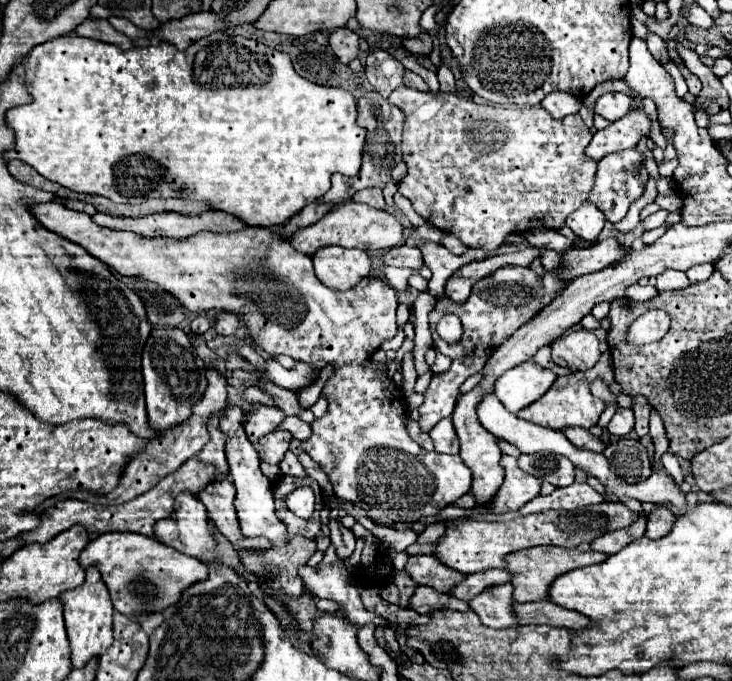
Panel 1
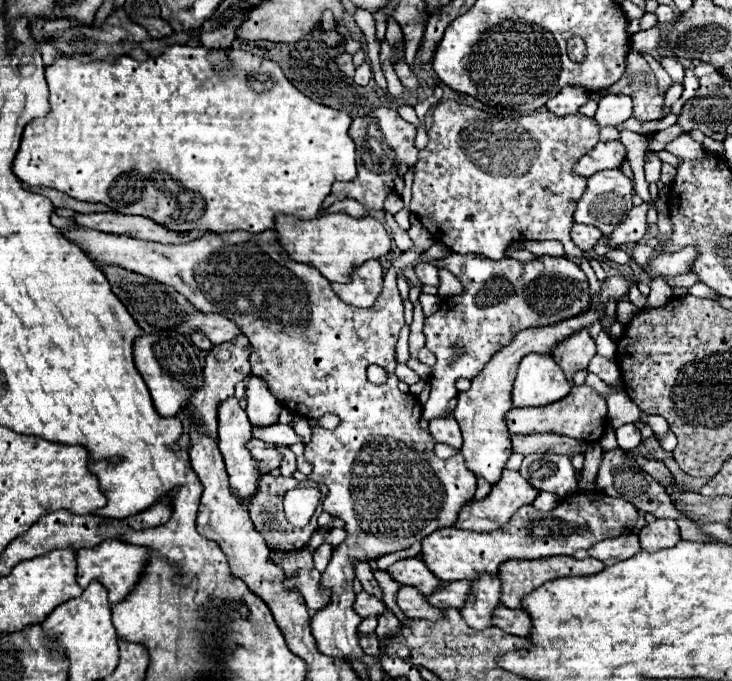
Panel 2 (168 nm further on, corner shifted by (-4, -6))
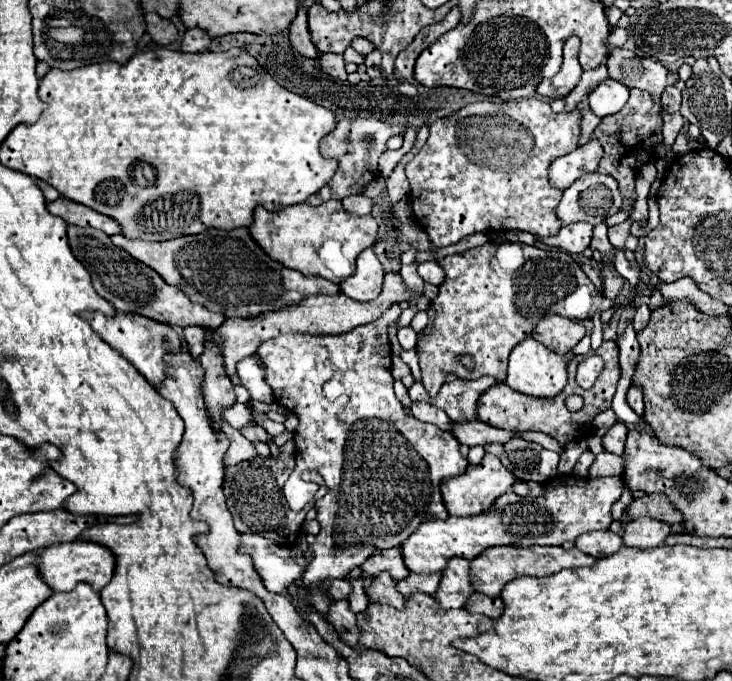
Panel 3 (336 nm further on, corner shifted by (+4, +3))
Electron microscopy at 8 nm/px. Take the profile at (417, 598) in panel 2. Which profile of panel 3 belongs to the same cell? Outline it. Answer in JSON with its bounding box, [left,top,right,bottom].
[366,573,404,609]

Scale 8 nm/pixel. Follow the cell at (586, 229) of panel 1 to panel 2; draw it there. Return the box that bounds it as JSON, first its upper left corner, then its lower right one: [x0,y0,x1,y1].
[572,224,602,252]

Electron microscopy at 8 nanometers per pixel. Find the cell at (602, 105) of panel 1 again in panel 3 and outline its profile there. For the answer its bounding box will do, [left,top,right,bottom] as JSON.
[590,79,628,117]

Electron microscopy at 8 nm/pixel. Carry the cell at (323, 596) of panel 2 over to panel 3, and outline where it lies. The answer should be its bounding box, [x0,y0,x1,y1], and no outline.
[240,535,304,595]

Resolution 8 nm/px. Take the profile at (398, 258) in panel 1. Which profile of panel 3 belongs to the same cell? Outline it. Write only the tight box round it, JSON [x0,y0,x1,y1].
[418,261,444,287]

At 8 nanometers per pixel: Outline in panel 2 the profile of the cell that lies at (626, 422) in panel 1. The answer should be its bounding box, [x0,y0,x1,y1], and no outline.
[616,424,642,452]

